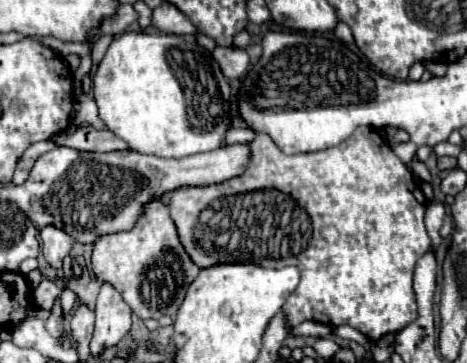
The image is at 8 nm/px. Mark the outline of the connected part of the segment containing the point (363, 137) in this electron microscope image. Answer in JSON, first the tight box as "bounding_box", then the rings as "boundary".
{"bounding_box":[168,126,430,340],"boundary":[[[368,126],[356,128],[354,134],[350,138],[346,138],[340,146],[320,150],[320,152],[310,152],[310,154],[292,154],[292,156],[284,154],[272,142],[272,138],[268,134],[258,134],[256,140],[252,142],[252,162],[250,162],[246,174],[242,174],[240,178],[232,178],[228,182],[216,184],[216,186],[206,186],[206,188],[184,186],[180,190],[174,190],[172,198],[168,202],[168,208],[170,208],[170,218],[176,224],[178,238],[186,250],[186,254],[192,258],[192,262],[198,268],[210,268],[210,266],[218,266],[218,264],[238,264],[238,262],[242,262],[242,264],[248,262],[248,264],[256,264],[256,266],[264,266],[264,268],[296,266],[300,270],[300,284],[282,308],[288,326],[298,326],[304,320],[314,320],[314,322],[322,322],[322,324],[330,324],[330,326],[348,324],[348,326],[356,328],[358,332],[362,332],[364,336],[378,340],[386,332],[398,332],[398,330],[406,328],[418,316],[416,294],[412,290],[412,278],[414,278],[416,260],[430,248],[430,238],[428,238],[426,226],[424,226],[426,196],[422,194],[420,186],[416,184],[412,170],[406,164],[402,164],[402,160],[392,152],[392,148],[382,140],[382,136],[376,130],[370,130]]]}

